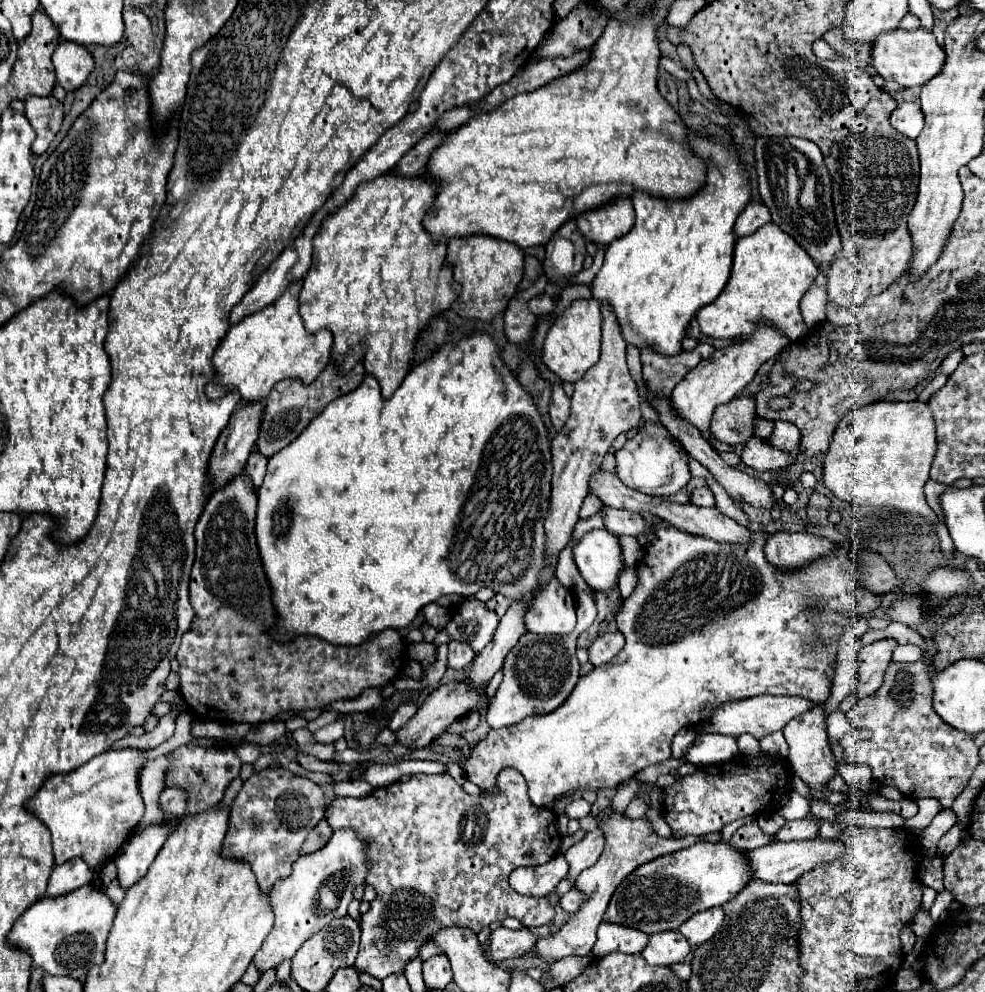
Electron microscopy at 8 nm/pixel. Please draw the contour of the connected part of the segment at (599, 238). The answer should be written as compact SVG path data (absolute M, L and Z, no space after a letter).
M613 200L605 208L595 208L579 214L577 226L581 234L597 244L609 244L611 240L627 234L633 228L635 212L631 200Z

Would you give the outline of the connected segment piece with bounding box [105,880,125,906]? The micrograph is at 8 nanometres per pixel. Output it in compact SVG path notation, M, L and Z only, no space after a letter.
M113 880L111 882L111 886L105 890L105 894L111 898L111 902L113 902L113 906L119 906L121 902L123 902L123 888L119 888L119 884L117 884L117 880Z

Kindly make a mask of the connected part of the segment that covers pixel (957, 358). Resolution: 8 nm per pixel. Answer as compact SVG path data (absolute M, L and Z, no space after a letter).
M953 350L953 352L949 352L947 356L945 356L945 360L941 362L941 372L945 372L945 374L951 374L957 366L959 366L959 362L963 360L963 350Z

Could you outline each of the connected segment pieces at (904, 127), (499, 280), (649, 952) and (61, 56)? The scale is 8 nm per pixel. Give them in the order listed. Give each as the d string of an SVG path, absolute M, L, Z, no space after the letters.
M903 102L891 112L891 126L907 138L917 138L923 130L923 112L915 102Z
M467 236L449 240L445 263L451 265L454 280L463 288L459 302L453 308L461 318L467 320L491 322L505 310L507 302L517 290L517 284L523 278L523 252L515 244L491 236Z
M669 930L649 936L649 944L641 954L649 964L671 966L683 962L689 952L691 952L691 944L685 940L685 936L681 936L681 932L677 930Z
M63 42L53 52L53 66L55 66L57 82L67 92L71 92L71 90L81 88L87 82L89 74L95 68L95 60L87 52L85 46L73 44L73 42Z

